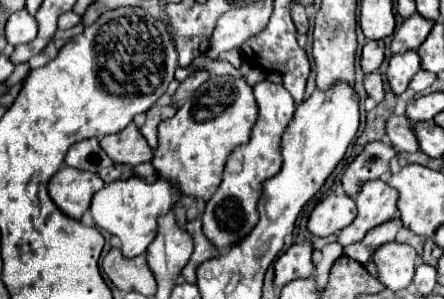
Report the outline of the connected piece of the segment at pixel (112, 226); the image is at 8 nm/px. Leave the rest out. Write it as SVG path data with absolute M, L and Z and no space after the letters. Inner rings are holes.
M131 177L125 181L109 183L101 191L97 191L97 195L93 195L91 215L97 227L119 237L121 251L125 257L137 257L145 253L145 249L157 235L157 217L163 215L163 211L169 211L171 207L171 185L167 181L157 181L149 185L139 177Z

